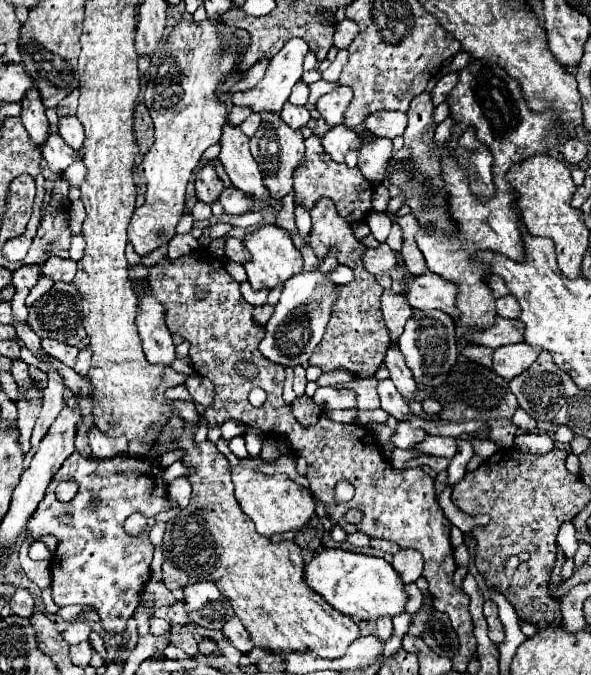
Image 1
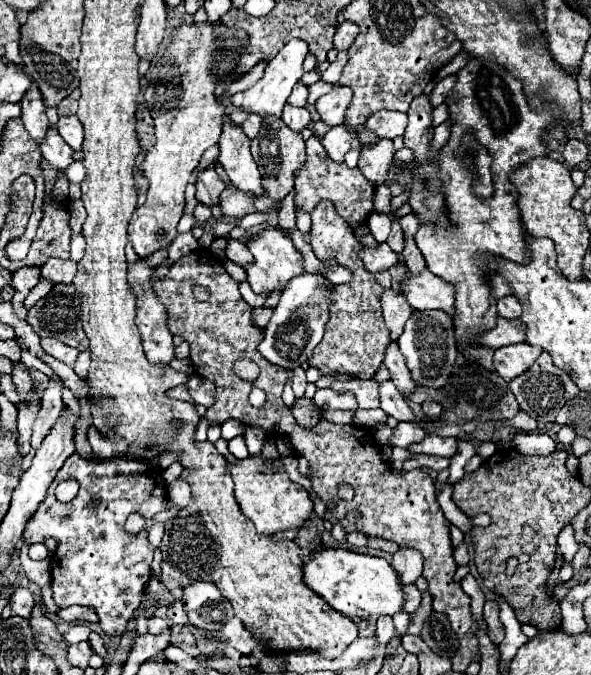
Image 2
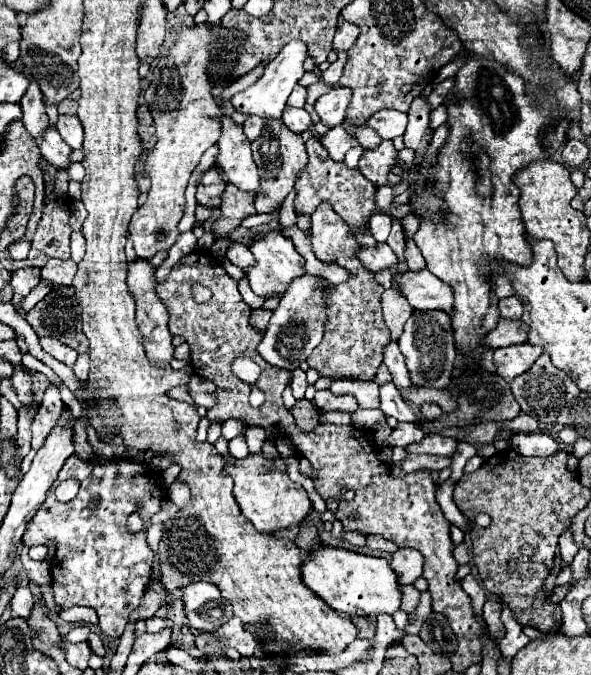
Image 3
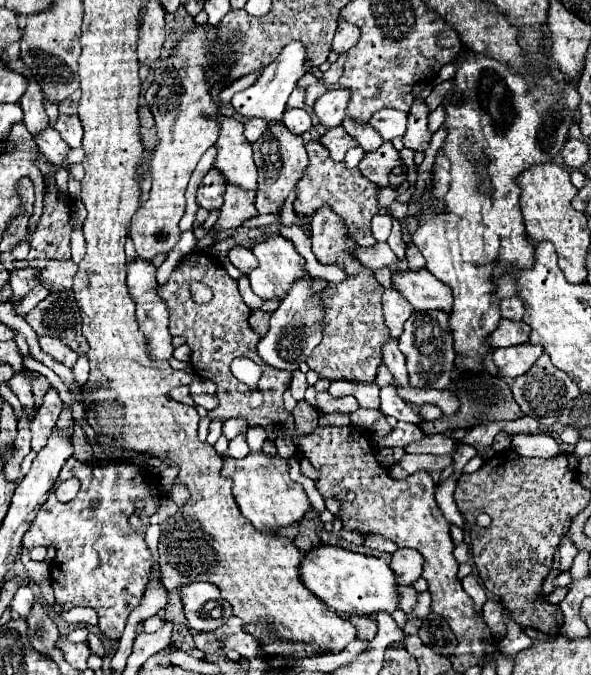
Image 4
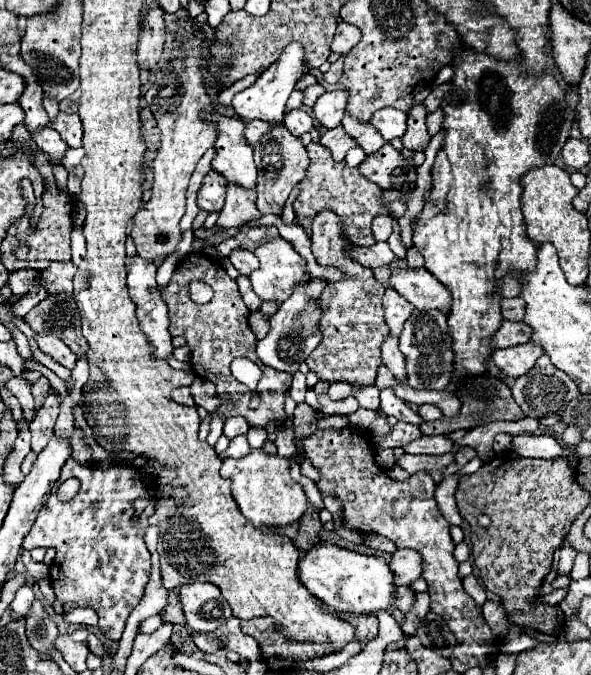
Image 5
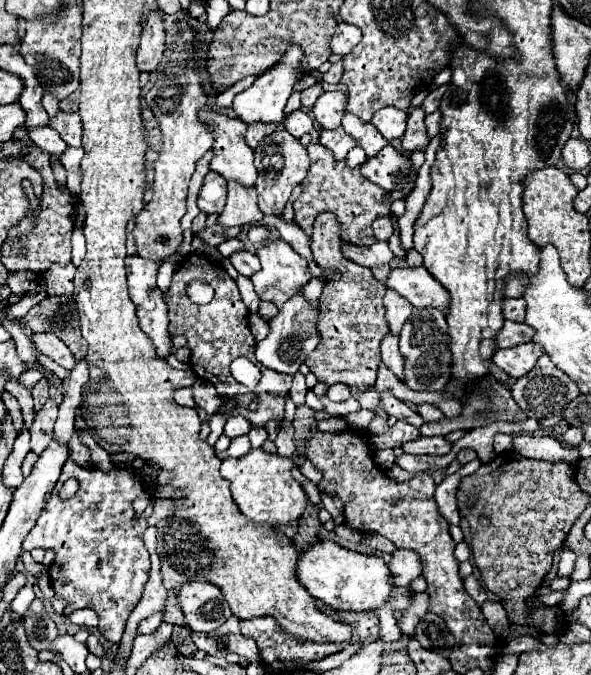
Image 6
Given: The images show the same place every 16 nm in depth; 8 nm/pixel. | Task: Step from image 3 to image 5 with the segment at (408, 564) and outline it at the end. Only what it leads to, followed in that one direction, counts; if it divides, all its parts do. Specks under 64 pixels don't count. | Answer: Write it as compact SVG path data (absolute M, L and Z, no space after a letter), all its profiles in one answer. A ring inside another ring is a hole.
M410 548L396 550L392 554L392 560L390 560L388 566L394 572L396 586L410 586L422 574L420 554L416 550L410 550Z

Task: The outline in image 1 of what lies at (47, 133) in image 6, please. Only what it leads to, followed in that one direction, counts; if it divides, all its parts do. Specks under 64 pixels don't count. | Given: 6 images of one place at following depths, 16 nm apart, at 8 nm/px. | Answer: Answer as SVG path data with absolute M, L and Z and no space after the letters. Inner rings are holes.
M52 132L46 140L46 144L42 146L42 154L46 156L46 164L50 166L50 170L56 174L64 172L70 164L80 160L78 152L74 148L68 148L68 144L64 144L64 140ZM44 150L46 150L46 154L44 154Z

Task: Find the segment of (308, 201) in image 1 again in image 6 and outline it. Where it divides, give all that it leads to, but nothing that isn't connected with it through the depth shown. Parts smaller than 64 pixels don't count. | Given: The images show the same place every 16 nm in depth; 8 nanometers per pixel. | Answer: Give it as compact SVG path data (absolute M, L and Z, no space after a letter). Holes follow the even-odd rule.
M308 144L308 156L310 156L310 168L306 178L302 180L300 188L302 194L294 200L294 216L296 224L310 236L312 234L312 222L314 218L330 210L338 216L340 226L342 226L342 240L358 244L358 246L370 246L374 244L374 234L372 234L372 222L378 216L390 216L390 204L384 200L384 190L370 180L366 180L360 174L360 168L348 168L344 162L336 162L332 152L324 148L322 144Z

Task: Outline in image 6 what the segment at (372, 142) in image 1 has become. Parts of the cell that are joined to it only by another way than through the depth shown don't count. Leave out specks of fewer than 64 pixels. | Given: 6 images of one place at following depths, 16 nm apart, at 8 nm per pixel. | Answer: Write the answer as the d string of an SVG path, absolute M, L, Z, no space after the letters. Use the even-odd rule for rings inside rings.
M386 144L376 156L370 156L360 164L360 172L380 188L394 190L394 178L408 176L410 162L392 144Z

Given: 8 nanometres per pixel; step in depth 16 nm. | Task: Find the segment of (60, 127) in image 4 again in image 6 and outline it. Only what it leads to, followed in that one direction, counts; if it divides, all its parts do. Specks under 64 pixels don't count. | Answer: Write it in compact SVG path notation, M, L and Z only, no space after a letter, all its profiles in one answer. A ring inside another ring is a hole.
M60 112L54 120L50 120L48 126L52 126L68 146L74 146L74 148L82 146L82 124L76 112L74 114Z

